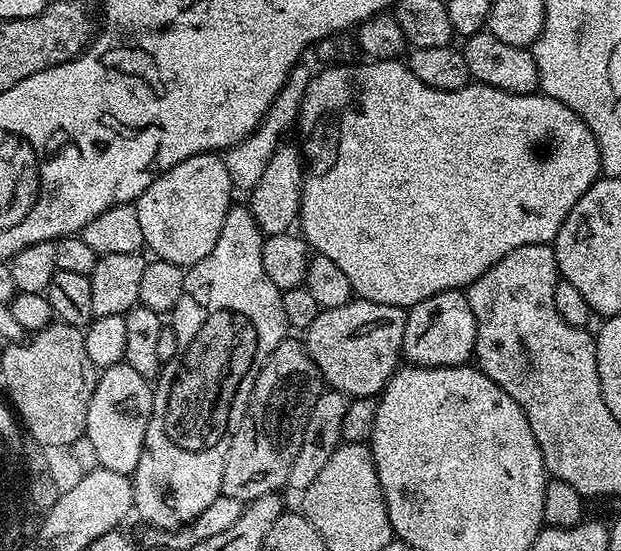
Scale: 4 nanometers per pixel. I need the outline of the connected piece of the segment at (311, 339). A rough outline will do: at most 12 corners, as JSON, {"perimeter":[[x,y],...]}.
{"perimeter":[[320,308],[307,354],[330,388],[375,397],[401,365],[407,309]]}

